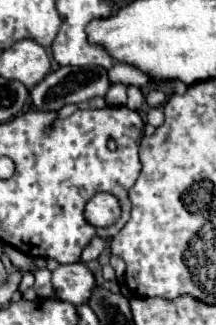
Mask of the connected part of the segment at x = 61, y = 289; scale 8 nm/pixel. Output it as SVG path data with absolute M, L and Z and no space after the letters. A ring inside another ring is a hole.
M78 261L72 265L60 265L52 273L52 285L58 299L78 307L90 301L92 291L96 287L96 279L92 271L84 263Z

